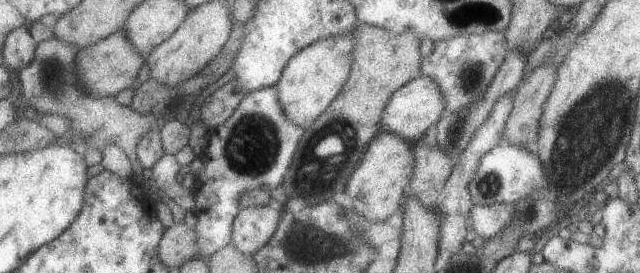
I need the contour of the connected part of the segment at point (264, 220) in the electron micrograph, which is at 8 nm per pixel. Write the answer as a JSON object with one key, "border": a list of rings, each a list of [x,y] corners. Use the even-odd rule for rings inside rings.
{"border":[[[270,205],[241,210],[234,232],[238,249],[252,257],[258,255],[281,230],[282,216]]]}

